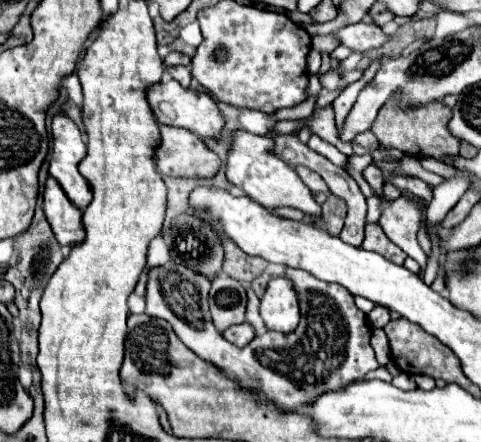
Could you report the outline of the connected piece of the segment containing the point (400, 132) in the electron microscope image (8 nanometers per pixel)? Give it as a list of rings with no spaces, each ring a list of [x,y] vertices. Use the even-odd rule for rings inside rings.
[[[392,96],[392,104],[386,104],[386,108],[378,112],[378,118],[374,120],[370,130],[376,134],[382,146],[390,146],[404,154],[414,154],[420,158],[440,158],[444,154],[458,154],[460,142],[452,138],[452,134],[446,128],[450,118],[452,110],[442,100],[434,100],[432,104],[420,108],[400,108],[400,104],[396,104],[396,96]]]

